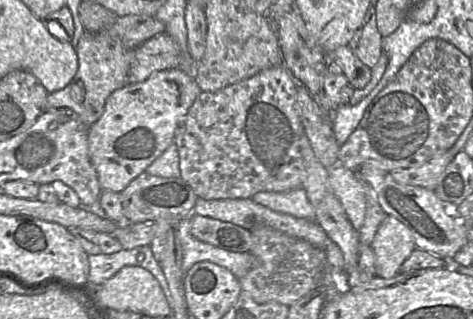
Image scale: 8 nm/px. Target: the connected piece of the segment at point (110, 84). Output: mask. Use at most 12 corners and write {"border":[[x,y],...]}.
{"border":[[85,31],[75,77],[44,111],[70,109],[85,127],[128,84],[134,49]]}

